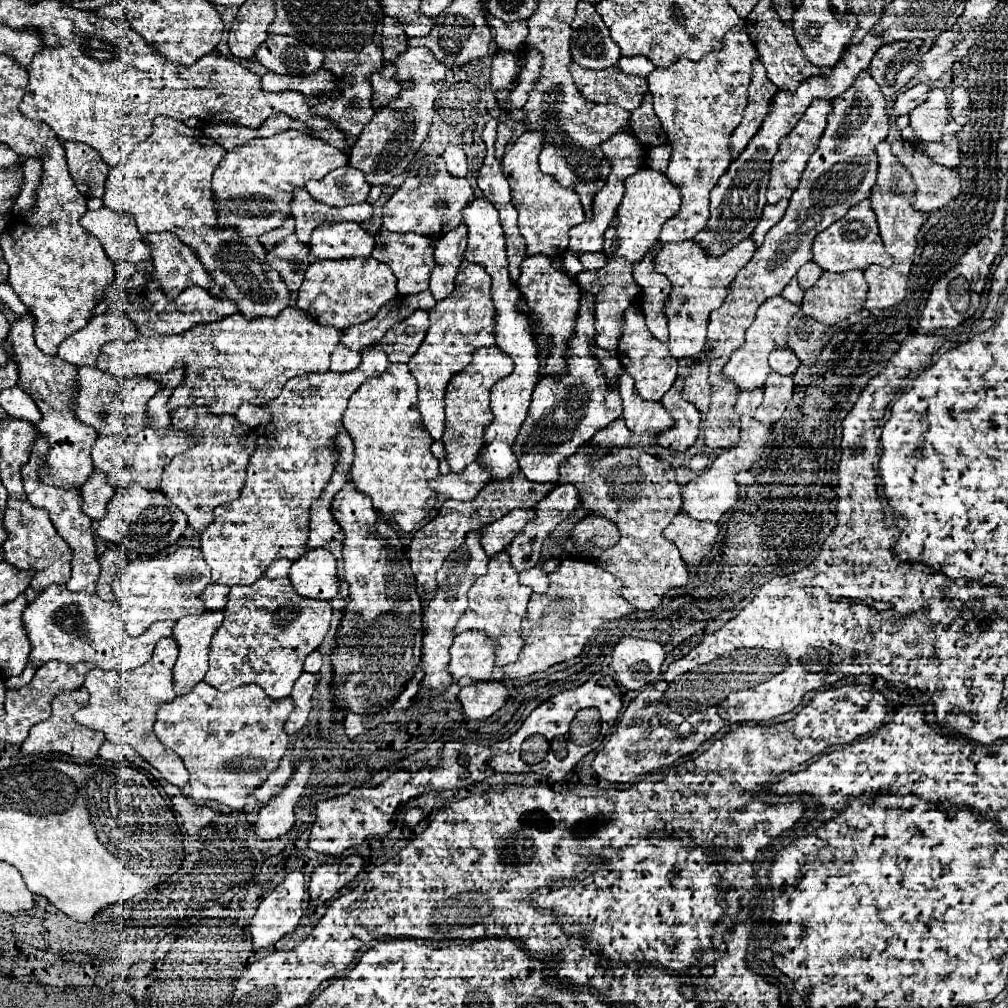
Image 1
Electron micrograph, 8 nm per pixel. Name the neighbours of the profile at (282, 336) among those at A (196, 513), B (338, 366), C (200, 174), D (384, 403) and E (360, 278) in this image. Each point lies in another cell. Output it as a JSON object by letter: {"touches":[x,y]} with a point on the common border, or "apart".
{"A":{"touches":[205,407]},"B":{"touches":[330,357]},"C":{"touches":[262,316]},"D":"apart","E":{"touches":[317,321]}}

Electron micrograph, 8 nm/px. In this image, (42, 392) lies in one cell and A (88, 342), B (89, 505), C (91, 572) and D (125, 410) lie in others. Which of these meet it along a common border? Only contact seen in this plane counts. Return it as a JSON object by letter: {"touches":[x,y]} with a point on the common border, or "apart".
{"A":{"touches":[66,361]},"B":{"touches":[87,480]},"C":{"touches":[42,465]},"D":{"touches":[74,406]}}

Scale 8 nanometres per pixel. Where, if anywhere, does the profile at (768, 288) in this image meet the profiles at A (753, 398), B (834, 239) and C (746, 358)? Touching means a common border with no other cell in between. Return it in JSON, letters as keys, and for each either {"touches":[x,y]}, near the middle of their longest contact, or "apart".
{"A":{"touches":[735,404]},"B":{"touches":[833,223]},"C":{"touches":[743,343]}}

